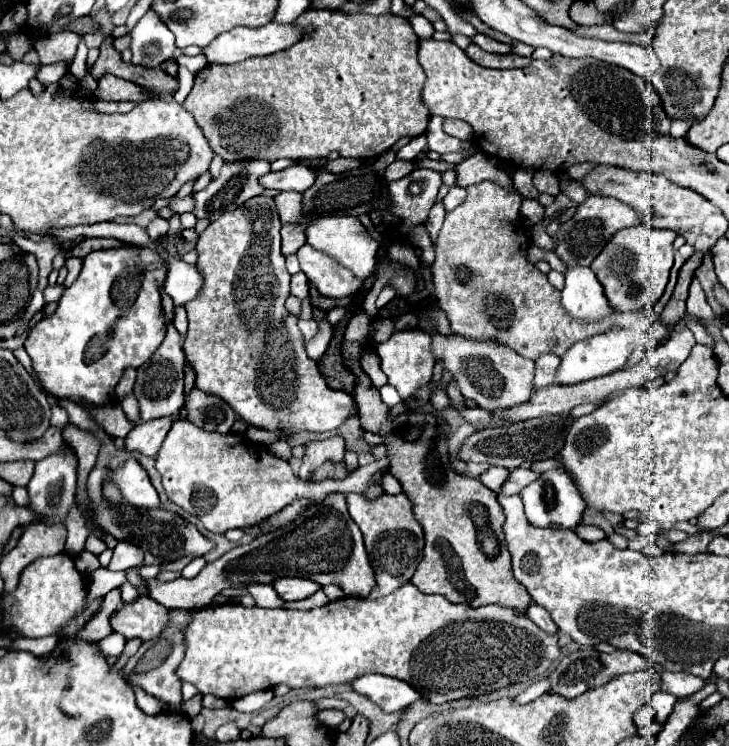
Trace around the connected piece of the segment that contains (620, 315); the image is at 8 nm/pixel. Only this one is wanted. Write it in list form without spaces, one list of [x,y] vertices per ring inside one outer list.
[[[485,180],[467,186],[465,202],[447,212],[437,236],[431,272],[435,302],[447,314],[455,334],[473,340],[497,340],[517,354],[535,360],[543,352],[563,356],[571,344],[593,338],[613,324],[629,328],[641,320],[643,312],[615,312],[601,322],[571,318],[561,308],[561,292],[527,260],[531,240],[523,228],[519,206],[519,194]]]

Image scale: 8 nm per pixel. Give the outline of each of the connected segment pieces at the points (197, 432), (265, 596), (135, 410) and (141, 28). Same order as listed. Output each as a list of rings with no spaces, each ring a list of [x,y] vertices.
[[[177,418],[169,436],[157,454],[157,470],[163,476],[163,488],[171,502],[181,506],[187,514],[199,518],[203,526],[215,534],[227,528],[245,528],[277,514],[299,498],[323,500],[329,492],[363,492],[373,472],[387,468],[387,458],[373,464],[359,466],[345,480],[305,482],[293,474],[287,460],[275,456],[263,444],[249,444],[239,434],[207,432],[193,426],[189,420]]]
[[[249,584],[249,594],[255,598],[259,608],[283,608],[283,600],[269,584]]]
[[[133,394],[125,396],[125,400],[121,400],[121,408],[123,408],[123,412],[127,414],[129,420],[139,422],[139,404],[137,404],[137,400],[135,400]]]
[[[149,10],[131,30],[131,52],[131,62],[147,68],[159,68],[161,62],[173,58],[175,36],[161,24],[161,18],[157,18],[153,10]]]

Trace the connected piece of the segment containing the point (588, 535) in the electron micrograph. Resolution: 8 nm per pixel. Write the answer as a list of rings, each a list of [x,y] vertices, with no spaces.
[[[579,524],[575,530],[573,530],[581,540],[585,540],[585,542],[599,542],[599,540],[603,540],[603,538],[607,538],[605,536],[605,532],[599,528],[599,526],[587,526],[587,524]]]

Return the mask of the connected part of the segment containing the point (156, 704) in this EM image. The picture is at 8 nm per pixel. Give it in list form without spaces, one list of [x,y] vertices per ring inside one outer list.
[[[135,686],[135,696],[137,696],[137,706],[143,712],[147,712],[147,714],[159,714],[159,712],[163,712],[163,702],[157,700],[155,696],[147,694],[143,688]]]

